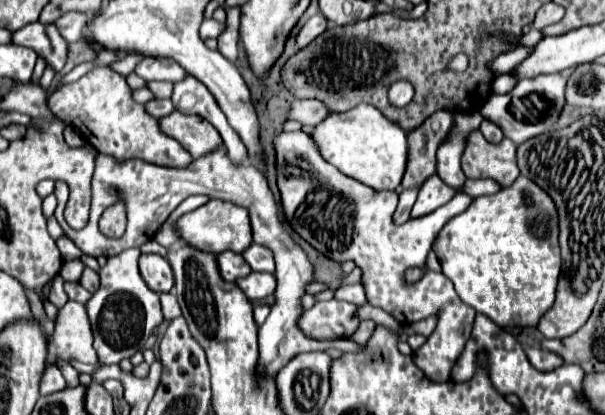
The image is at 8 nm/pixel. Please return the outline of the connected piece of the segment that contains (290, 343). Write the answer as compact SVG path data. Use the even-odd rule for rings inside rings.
M218 147L204 157L196 159L190 163L186 169L172 169L172 167L160 167L144 161L124 161L116 163L114 157L110 155L96 155L96 169L94 169L94 179L92 179L92 209L90 209L90 221L84 229L76 231L64 221L64 207L68 201L68 185L62 181L56 181L54 185L54 195L58 199L56 207L56 219L60 227L64 229L66 237L70 237L86 255L92 257L112 257L124 249L130 247L140 247L142 243L150 241L156 233L156 229L170 217L170 213L190 195L208 195L210 199L222 199L230 201L234 205L240 205L248 209L250 221L252 221L252 233L254 233L254 243L268 247L274 253L276 261L276 277L272 273L250 273L248 277L236 279L236 285L246 293L248 299L262 299L274 293L276 289L276 303L266 319L266 323L258 329L258 341L260 341L260 357L256 365L256 375L262 377L276 377L278 371L298 353L304 351L326 351L334 347L334 341L312 341L296 329L296 317L300 317L300 297L304 295L304 289L308 283L312 283L312 265L306 261L306 253L292 241L292 237L284 231L280 219L278 219L278 205L266 185L266 177L262 171L258 171L254 165L242 165L242 163L232 163L228 157L226 147ZM124 197L124 203L128 205L128 227L126 233L120 239L110 239L98 229L98 219L102 211L112 205L112 201L118 201Z

